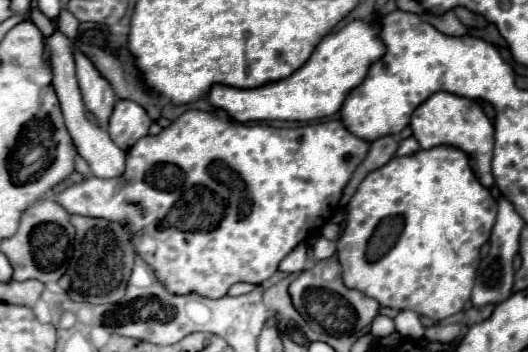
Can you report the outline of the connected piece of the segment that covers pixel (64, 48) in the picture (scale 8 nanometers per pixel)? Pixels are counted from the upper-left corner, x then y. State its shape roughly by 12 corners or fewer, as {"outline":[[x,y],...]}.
{"outline":[[55,31],[53,85],[65,125],[95,177],[125,171],[125,151],[87,119],[71,41]]}

